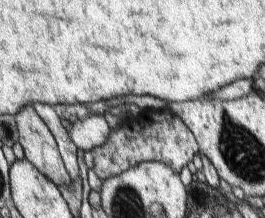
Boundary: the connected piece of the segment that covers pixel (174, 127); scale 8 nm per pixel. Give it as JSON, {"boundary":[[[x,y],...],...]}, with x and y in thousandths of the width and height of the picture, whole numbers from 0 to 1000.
{"boundary":[[[543,505],[513,541],[483,541],[453,592],[426,592],[408,647],[343,697],[355,711],[355,784],[389,830],[411,812],[509,771],[536,743],[630,748],[679,794],[747,702],[755,674],[732,606],[702,560],[645,505]]]}

